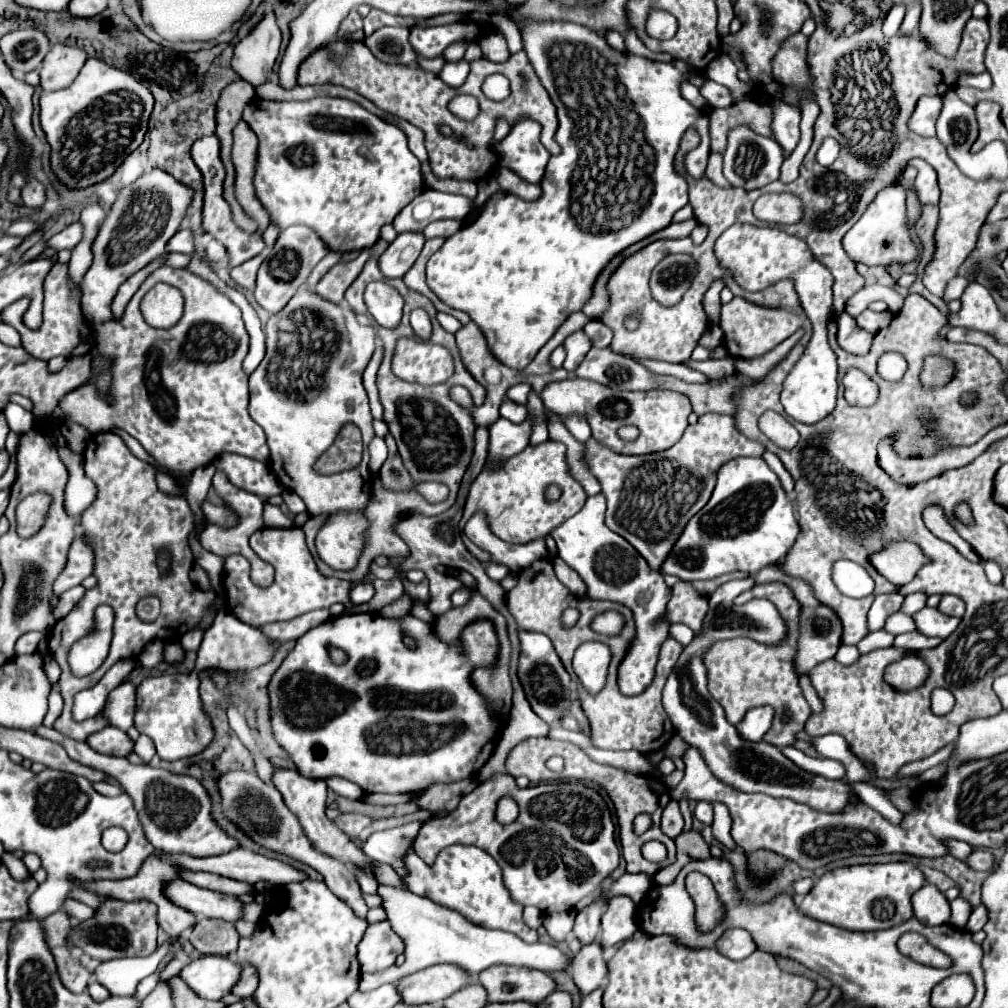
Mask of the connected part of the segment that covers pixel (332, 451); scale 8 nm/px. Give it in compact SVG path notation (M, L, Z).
M344 425L332 447L328 447L316 461L316 473L338 473L352 469L362 459L362 437L356 425Z

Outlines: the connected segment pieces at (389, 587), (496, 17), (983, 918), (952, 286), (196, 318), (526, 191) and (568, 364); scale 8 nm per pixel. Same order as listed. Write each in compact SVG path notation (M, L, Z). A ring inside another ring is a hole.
M395 578L393 580L384 581L374 579L371 581L375 594L372 601L364 603L364 605L358 605L358 607L352 607L352 609L346 609L344 613L378 613L382 607L390 605L394 600L400 598L404 593L405 589L400 579ZM364 607L364 609L362 609Z
M493 14L490 16L490 23L494 27L498 26L504 34L511 55L523 49L520 31L512 20L500 14Z
M978 905L978 907L974 907L974 911L972 911L972 915L970 915L970 921L968 921L968 925L966 925L966 931L976 933L976 931L982 929L982 925L984 925L986 921L988 921L988 909L984 909L984 905Z
M954 277L954 279L946 285L946 291L944 291L944 295L942 295L942 299L946 301L946 305L948 305L950 301L958 299L958 297L962 295L962 291L964 291L964 287L966 287L968 283L970 283L968 277Z
M158 267L134 293L122 321L112 320L95 325L93 334L99 355L113 359L115 367L110 367L112 385L106 393L100 393L96 389L98 375L92 370L90 378L84 385L80 385L80 389L74 389L74 393L66 393L60 399L60 409L64 411L66 419L84 425L90 433L102 433L110 427L124 429L140 441L140 445L156 459L158 465L172 471L174 481L182 489L186 489L194 469L210 465L224 451L270 463L266 433L248 415L248 375L242 369L242 361L248 353L248 333L244 329L240 309L208 281L192 275L186 269ZM160 281L168 281L170 285L178 287L186 299L182 319L170 329L150 327L140 313L142 297Z
M502 167L500 169L500 187L504 191L508 191L508 193L516 193L522 199L526 199L526 197L538 199L540 197L540 185L526 183L516 173L512 173L512 169L508 169L508 167Z
M584 329L574 331L570 337L566 337L566 341L562 343L562 347L566 349L566 361L564 361L564 369L572 371L578 369L578 365L584 361L584 357L588 355L588 351L592 349L592 341L590 337L584 333Z

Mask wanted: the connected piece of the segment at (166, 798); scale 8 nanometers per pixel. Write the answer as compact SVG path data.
M40 725L36 733L60 743L66 749L68 757L72 757L74 761L90 765L92 769L100 769L102 773L108 773L114 781L118 781L124 793L128 793L128 797L136 805L140 825L144 825L144 837L148 837L148 841L156 849L164 849L164 853L188 853L190 857L214 857L230 853L232 849L240 847L240 843L232 839L214 821L210 793L204 789L200 781L196 781L196 777L168 773L166 769L154 769L148 763L132 765L122 757L96 753L84 741L72 741L44 725Z

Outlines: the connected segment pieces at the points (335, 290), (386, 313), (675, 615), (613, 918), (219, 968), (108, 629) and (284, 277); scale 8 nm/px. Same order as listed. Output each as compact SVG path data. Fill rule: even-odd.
M380 239L374 247L364 249L360 253L358 259L350 261L350 263L338 263L334 265L324 277L322 281L316 285L316 295L320 295L326 301L332 301L336 305L340 305L344 301L344 293L346 289L352 285L352 281L356 281L356 277L362 273L362 265L366 265L368 257L380 257L384 253L384 249L388 249L388 241Z
M384 281L370 283L366 287L364 303L380 327L396 327L402 319L404 299L392 285L386 285Z
M678 581L672 587L672 599L668 603L668 621L670 623L686 623L690 629L698 633L702 619L708 611L708 599L696 593L688 583Z
M614 897L604 915L602 915L602 933L600 933L600 945L604 949L622 943L634 935L636 921L634 921L636 905L628 897Z
M200 957L186 965L178 977L204 999L222 999L240 977L240 967L228 957Z
M108 605L95 610L96 627L88 637L82 637L68 651L68 665L76 677L84 677L98 669L106 655L113 636L114 611Z
M294 225L294 227L284 229L276 245L272 247L268 259L262 263L258 271L258 281L256 281L256 291L254 291L258 305L270 313L278 313L294 297L294 293L300 287L304 287L312 269L322 257L326 257L326 253L328 253L328 247L324 245L324 241L320 241L320 237L312 229L304 225Z

